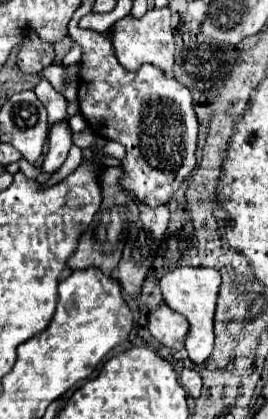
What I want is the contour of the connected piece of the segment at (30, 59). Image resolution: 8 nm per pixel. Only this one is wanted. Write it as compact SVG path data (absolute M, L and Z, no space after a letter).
M34 32L27 38L18 52L18 68L24 74L40 74L55 60L54 45L40 40Z

